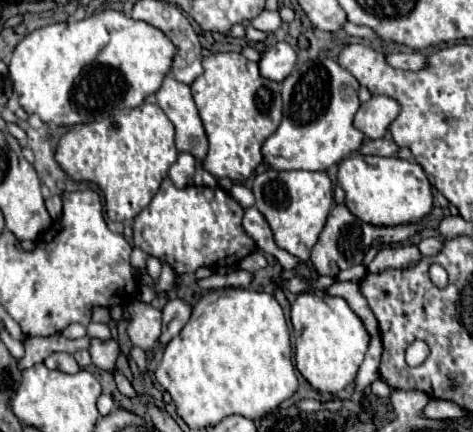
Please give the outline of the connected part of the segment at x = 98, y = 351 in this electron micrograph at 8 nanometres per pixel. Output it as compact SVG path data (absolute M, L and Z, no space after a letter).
M90 338L90 356L98 368L112 372L114 364L116 364L116 356L118 356L118 342L112 338L110 340Z

